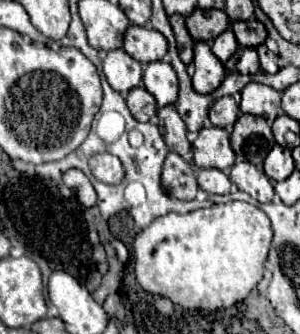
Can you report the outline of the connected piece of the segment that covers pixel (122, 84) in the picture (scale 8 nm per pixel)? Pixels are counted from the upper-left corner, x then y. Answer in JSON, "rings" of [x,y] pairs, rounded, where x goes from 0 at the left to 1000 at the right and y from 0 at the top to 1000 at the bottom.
{"rings":[[[370,150],[343,180],[343,222],[377,269],[397,281],[423,281],[430,269],[457,263],[477,240],[470,192],[437,174],[417,150]]]}

